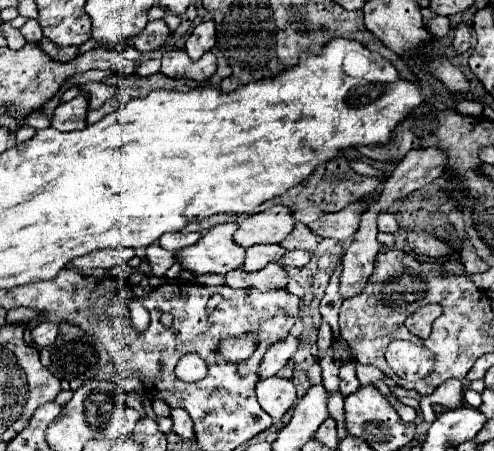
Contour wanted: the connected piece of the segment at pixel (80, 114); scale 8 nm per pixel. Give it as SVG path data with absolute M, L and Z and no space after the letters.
M85 92L75 96L69 102L63 102L55 108L51 126L61 130L61 132L71 132L71 130L83 130L87 126L87 110L89 110L89 98Z

